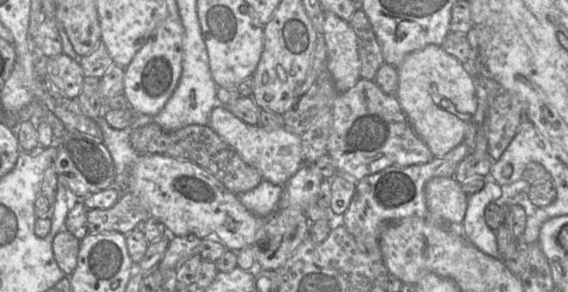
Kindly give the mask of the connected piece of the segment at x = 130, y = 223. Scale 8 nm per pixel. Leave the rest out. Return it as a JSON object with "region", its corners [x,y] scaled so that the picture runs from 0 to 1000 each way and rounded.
{"region":[[[213,654],[210,685],[190,716],[158,716],[153,726],[153,771],[158,801],[213,795],[224,805],[239,784],[246,757],[266,736],[248,685],[232,658]]]}

